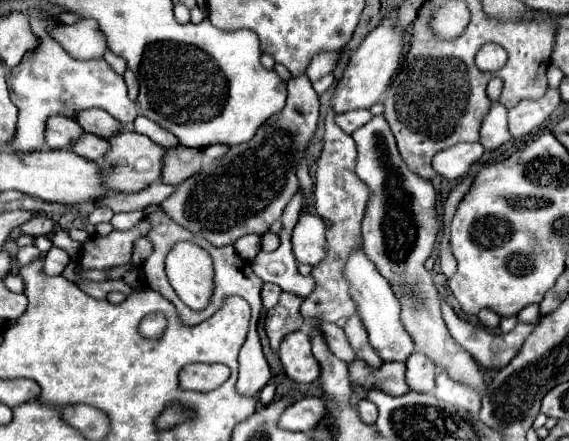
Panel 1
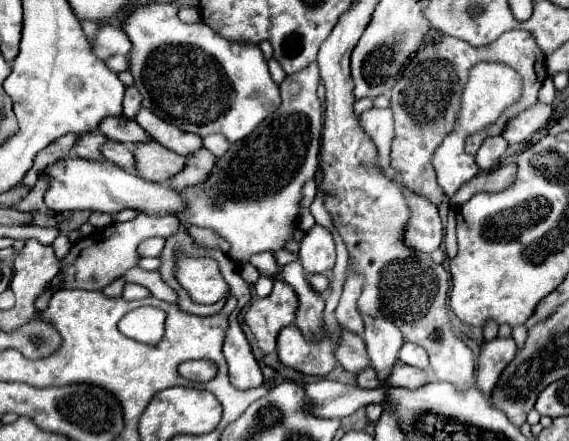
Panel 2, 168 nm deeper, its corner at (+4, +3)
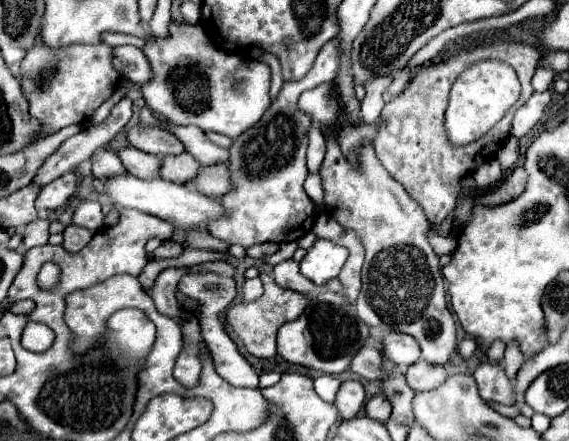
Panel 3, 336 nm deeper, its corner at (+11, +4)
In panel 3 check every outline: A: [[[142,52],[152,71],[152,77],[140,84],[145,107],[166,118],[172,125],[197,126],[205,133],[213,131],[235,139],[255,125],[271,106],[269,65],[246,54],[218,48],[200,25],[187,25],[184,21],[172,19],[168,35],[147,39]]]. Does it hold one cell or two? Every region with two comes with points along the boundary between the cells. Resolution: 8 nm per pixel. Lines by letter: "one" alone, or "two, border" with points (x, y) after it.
A: one

